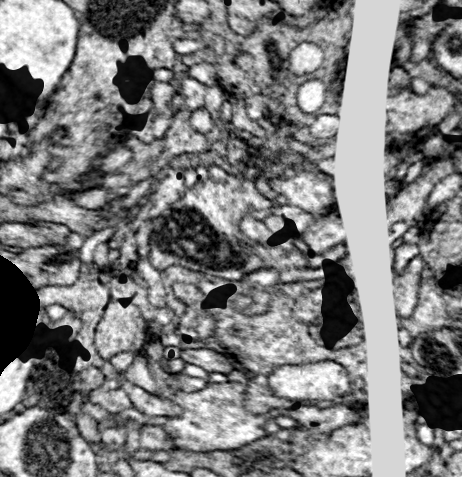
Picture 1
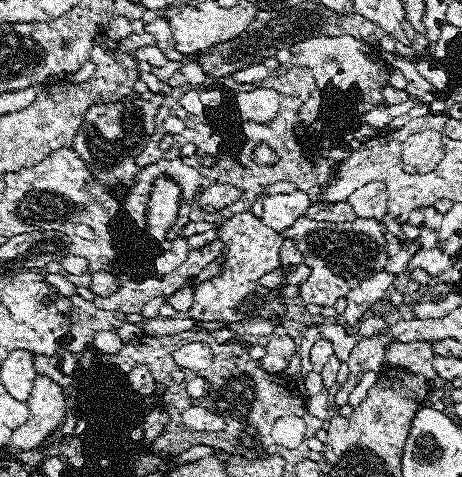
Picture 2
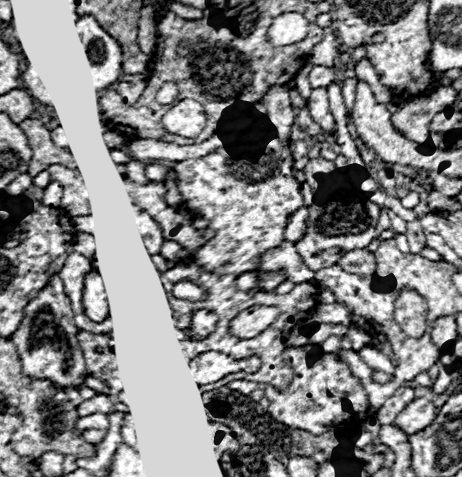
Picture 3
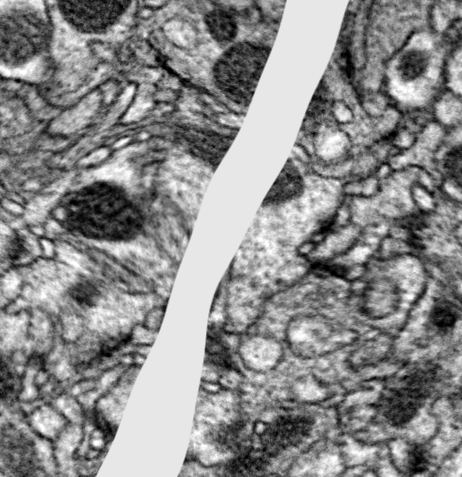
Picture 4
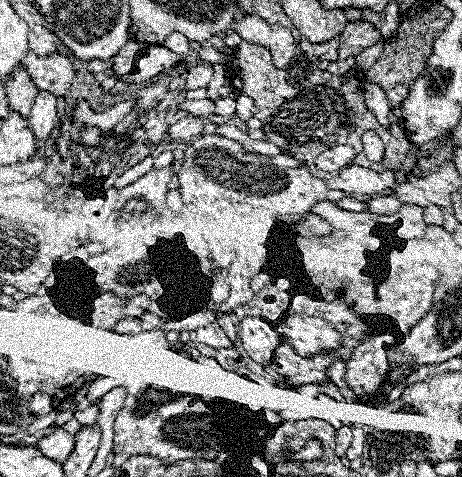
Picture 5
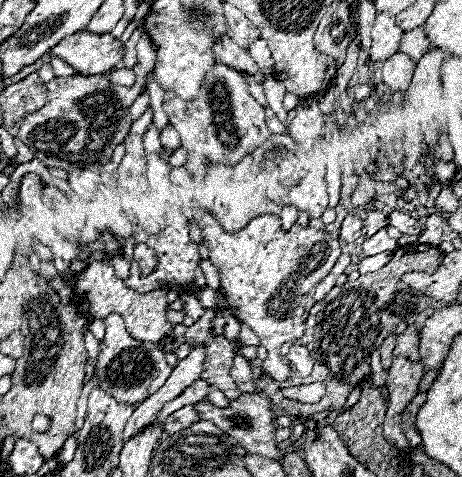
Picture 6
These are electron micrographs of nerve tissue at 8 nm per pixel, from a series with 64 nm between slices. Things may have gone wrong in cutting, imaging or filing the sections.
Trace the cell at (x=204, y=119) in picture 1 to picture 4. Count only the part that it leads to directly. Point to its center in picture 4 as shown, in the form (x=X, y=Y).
(x=143, y=104)

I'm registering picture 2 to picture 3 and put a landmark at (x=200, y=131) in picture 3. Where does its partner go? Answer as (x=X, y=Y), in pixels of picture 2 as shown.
(x=208, y=341)

